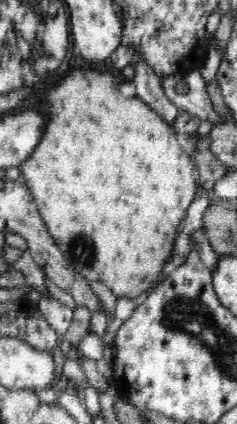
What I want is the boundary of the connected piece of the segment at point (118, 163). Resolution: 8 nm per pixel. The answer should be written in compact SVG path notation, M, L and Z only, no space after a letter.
M79 68L69 74L71 82L65 82L65 86L59 86L55 92L55 102L63 102L63 118L55 118L55 122L45 124L43 134L40 134L39 143L32 151L29 158L24 159L20 164L21 177L24 184L31 191L35 204L39 209L39 214L43 217L43 222L48 232L53 237L57 248L65 257L65 260L73 268L84 276L87 281L95 280L102 282L118 298L130 298L131 300L140 299L144 295L154 290L163 282L163 268L167 260L171 258L171 250L174 250L175 238L181 232L183 220L187 214L189 204L195 198L198 187L197 171L189 152L181 149L181 144L177 142L177 133L173 126L163 120L148 104L145 104L139 97L125 98L117 90L119 84L111 74L101 74L89 68Z

